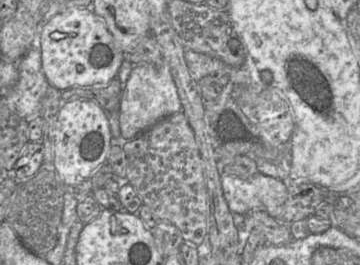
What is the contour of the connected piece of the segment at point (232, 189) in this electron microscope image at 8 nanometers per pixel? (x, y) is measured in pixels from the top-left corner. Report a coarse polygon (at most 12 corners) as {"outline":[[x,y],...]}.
{"outline":[[221,175],[224,198],[235,216],[265,210],[250,180]]}

